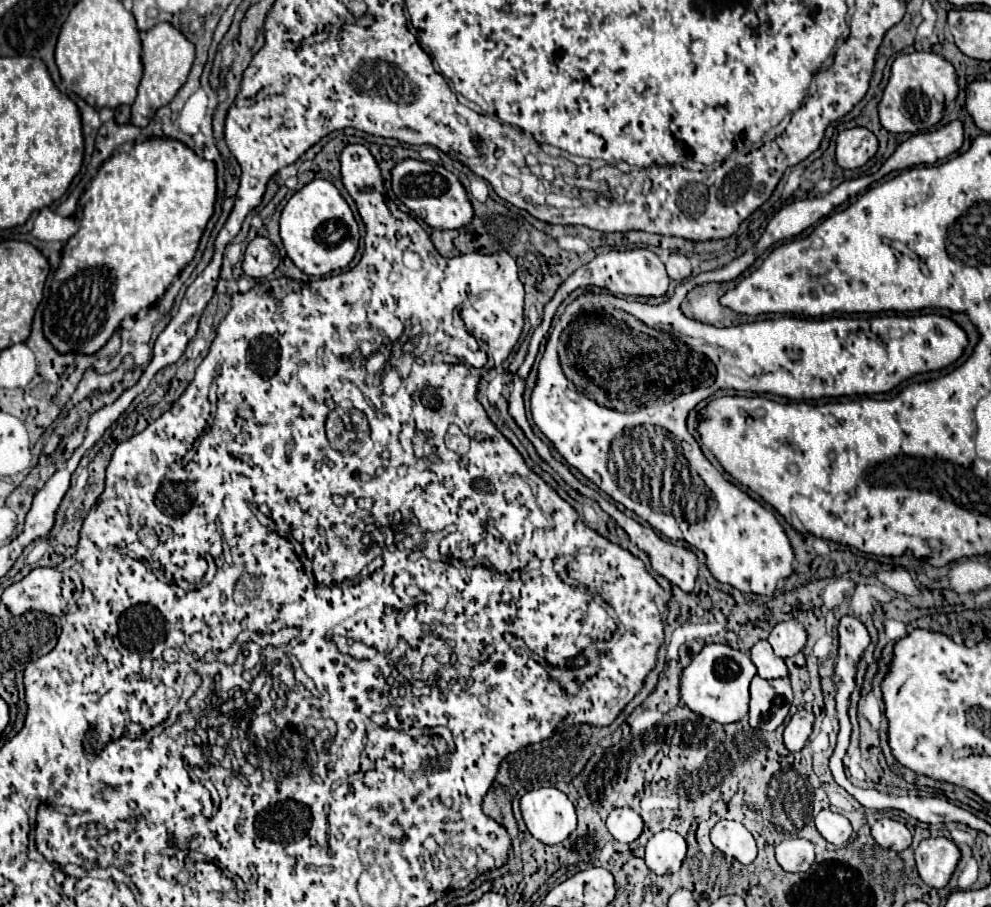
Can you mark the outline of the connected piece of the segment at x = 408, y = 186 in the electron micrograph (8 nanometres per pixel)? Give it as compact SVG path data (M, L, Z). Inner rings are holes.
M407 158L391 170L391 188L395 196L431 228L439 228L439 230L463 228L473 218L473 208L463 184L443 166L433 166L421 160Z

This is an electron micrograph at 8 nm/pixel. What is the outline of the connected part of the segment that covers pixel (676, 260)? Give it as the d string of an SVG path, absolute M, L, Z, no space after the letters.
M671 254L665 262L667 266L667 274L671 280L677 280L677 282L683 282L685 278L689 278L691 274L691 262L687 256L683 254Z

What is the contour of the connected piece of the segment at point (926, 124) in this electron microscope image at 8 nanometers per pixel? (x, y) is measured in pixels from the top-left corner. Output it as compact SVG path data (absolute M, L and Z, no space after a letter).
M913 52L899 54L891 66L891 78L883 90L879 102L879 120L881 126L889 132L909 132L917 134L919 130L929 130L943 118L945 94L957 92L957 76L951 62L933 54L933 52Z

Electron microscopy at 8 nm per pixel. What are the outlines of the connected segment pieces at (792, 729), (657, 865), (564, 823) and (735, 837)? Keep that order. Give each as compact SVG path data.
M799 710L791 716L789 724L783 730L783 744L787 750L797 752L805 746L813 728L813 720L815 720L813 712L807 712L807 710Z
M673 830L653 834L645 848L645 862L655 874L671 874L681 868L687 844L685 838Z
M557 788L529 790L519 808L527 830L543 844L559 844L577 828L575 806Z
M719 820L711 830L711 842L725 856L739 860L741 864L751 864L757 858L757 846L751 832L733 820Z

